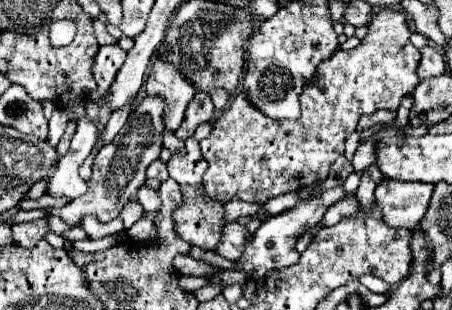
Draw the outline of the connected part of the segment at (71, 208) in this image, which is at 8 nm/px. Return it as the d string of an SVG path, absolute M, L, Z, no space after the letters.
M145 96L143 102L135 108L135 112L131 112L123 130L113 138L113 142L103 146L97 152L95 162L93 162L93 174L91 174L91 180L87 182L87 192L75 200L71 200L63 208L49 208L49 212L59 216L71 228L79 226L87 214L95 216L99 222L111 222L113 218L117 218L121 214L123 206L143 186L147 166L153 160L157 160L157 156L161 152L161 132L165 130L163 118L161 118L163 108L165 108L163 98Z

